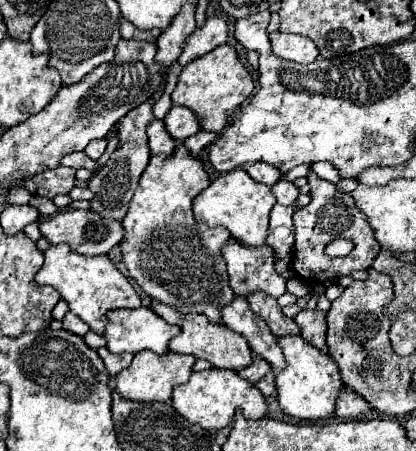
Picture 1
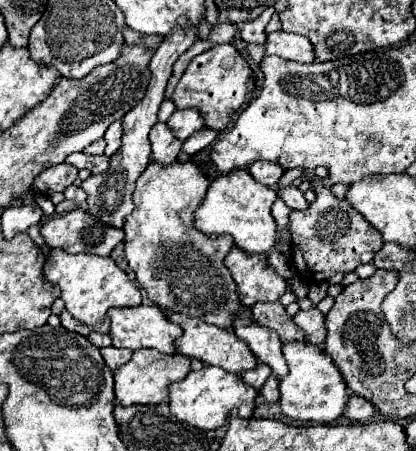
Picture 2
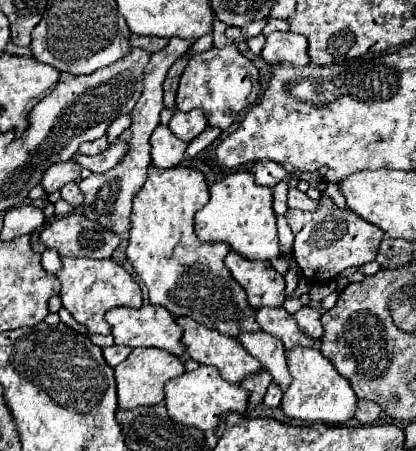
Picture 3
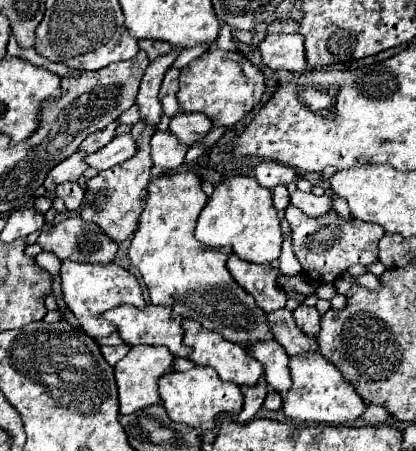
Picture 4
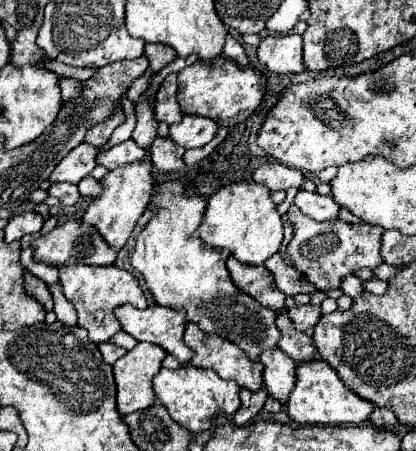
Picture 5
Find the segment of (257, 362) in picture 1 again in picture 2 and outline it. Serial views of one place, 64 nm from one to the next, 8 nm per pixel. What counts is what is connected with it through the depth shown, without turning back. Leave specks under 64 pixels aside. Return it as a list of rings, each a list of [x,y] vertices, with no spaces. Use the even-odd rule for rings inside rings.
[[[258,362],[254,370],[242,372],[242,374],[240,374],[240,378],[242,378],[242,380],[248,384],[248,386],[252,386],[252,388],[260,390],[260,388],[262,388],[262,384],[268,380],[268,376],[270,376],[270,374],[272,374],[272,370],[270,370],[266,364]]]

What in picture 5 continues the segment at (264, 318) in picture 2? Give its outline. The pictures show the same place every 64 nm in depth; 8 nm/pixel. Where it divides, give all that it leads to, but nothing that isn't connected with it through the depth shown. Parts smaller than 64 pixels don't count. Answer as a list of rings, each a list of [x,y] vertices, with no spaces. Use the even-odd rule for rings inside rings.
[[[276,312],[276,326],[280,328],[278,348],[282,348],[294,362],[306,362],[316,356],[316,346],[312,344],[312,338],[294,328],[288,312]]]

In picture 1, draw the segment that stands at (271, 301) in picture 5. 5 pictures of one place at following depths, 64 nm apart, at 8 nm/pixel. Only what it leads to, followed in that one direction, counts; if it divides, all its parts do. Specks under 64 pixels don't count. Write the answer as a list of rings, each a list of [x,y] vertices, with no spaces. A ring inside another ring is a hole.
[[[228,240],[222,248],[222,256],[228,266],[230,286],[234,294],[248,296],[254,290],[262,290],[274,298],[286,292],[286,280],[274,268],[274,250],[266,248],[244,248],[236,240]]]

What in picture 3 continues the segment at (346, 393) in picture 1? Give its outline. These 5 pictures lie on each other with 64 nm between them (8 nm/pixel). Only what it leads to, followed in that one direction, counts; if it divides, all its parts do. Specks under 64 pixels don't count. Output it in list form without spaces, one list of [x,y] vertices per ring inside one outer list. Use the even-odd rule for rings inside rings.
[[[358,400],[354,418],[360,424],[372,424],[372,422],[378,422],[380,414],[382,414],[382,410],[380,410],[380,406],[376,402],[372,402],[372,400]]]

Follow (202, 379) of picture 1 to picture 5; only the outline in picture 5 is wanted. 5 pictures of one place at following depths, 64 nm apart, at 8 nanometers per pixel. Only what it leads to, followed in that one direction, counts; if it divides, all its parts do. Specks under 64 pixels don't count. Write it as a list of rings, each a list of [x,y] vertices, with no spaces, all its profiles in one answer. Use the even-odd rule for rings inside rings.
[[[186,366],[178,370],[162,368],[154,378],[154,392],[156,398],[166,406],[172,420],[176,420],[180,426],[188,428],[190,432],[198,434],[212,426],[212,416],[218,412],[234,414],[240,408],[240,386],[234,382],[222,380],[214,370],[204,370],[196,366]]]

